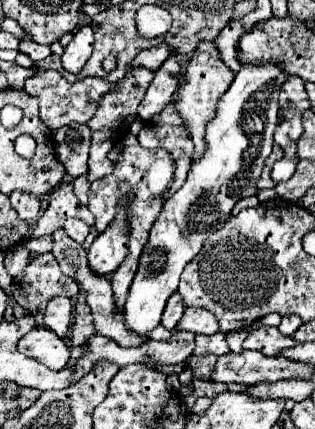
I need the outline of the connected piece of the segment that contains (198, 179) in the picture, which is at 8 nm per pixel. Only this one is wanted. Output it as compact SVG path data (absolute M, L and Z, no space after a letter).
M277 62L243 64L229 90L221 96L217 114L207 126L207 150L203 158L191 164L185 184L163 204L159 218L149 230L149 240L141 252L123 312L127 330L147 336L149 330L161 322L163 308L177 290L183 268L199 254L207 236L223 226L241 198L257 196L261 202L267 202L277 196L275 190L259 190L257 182L263 172L263 162L273 148L279 112L277 98L285 78L289 78L289 74L285 74Z

